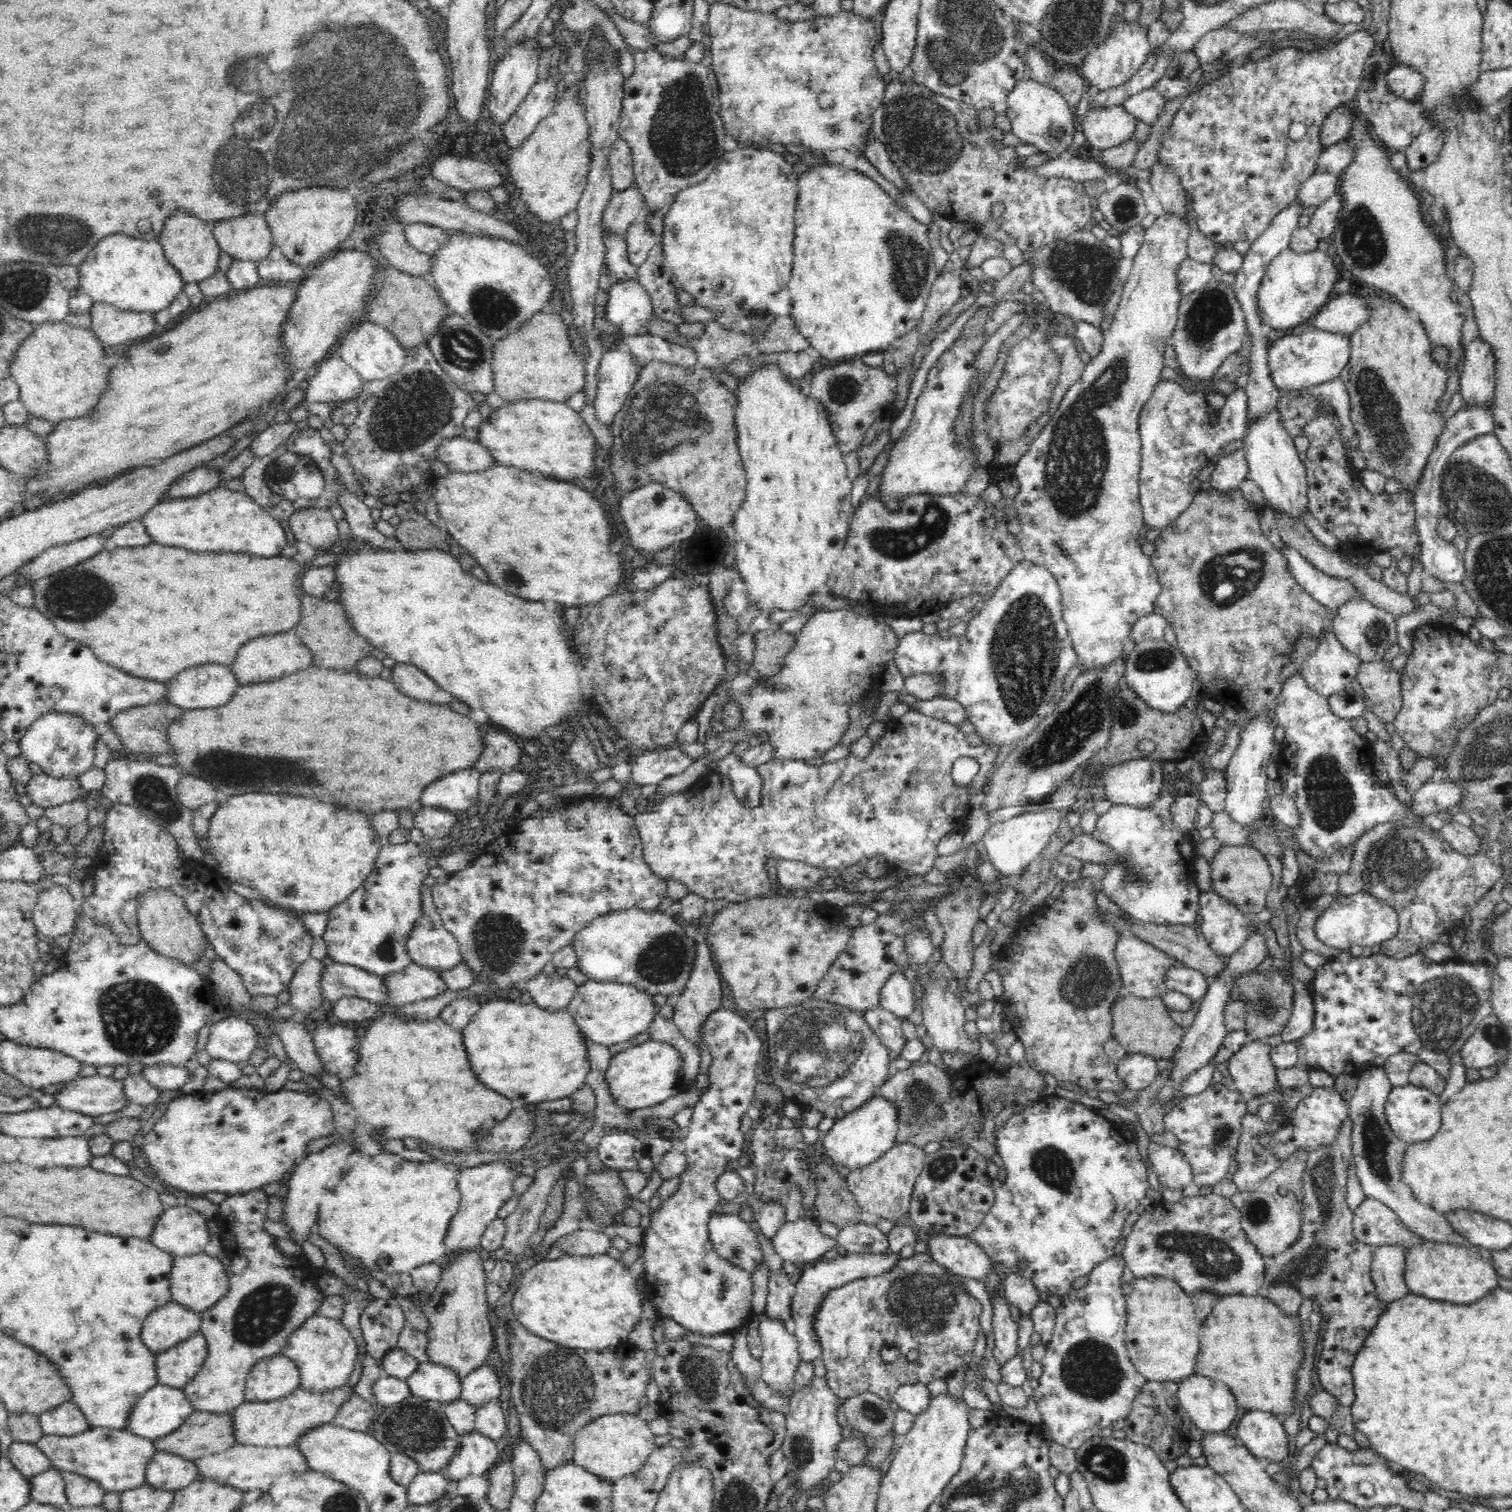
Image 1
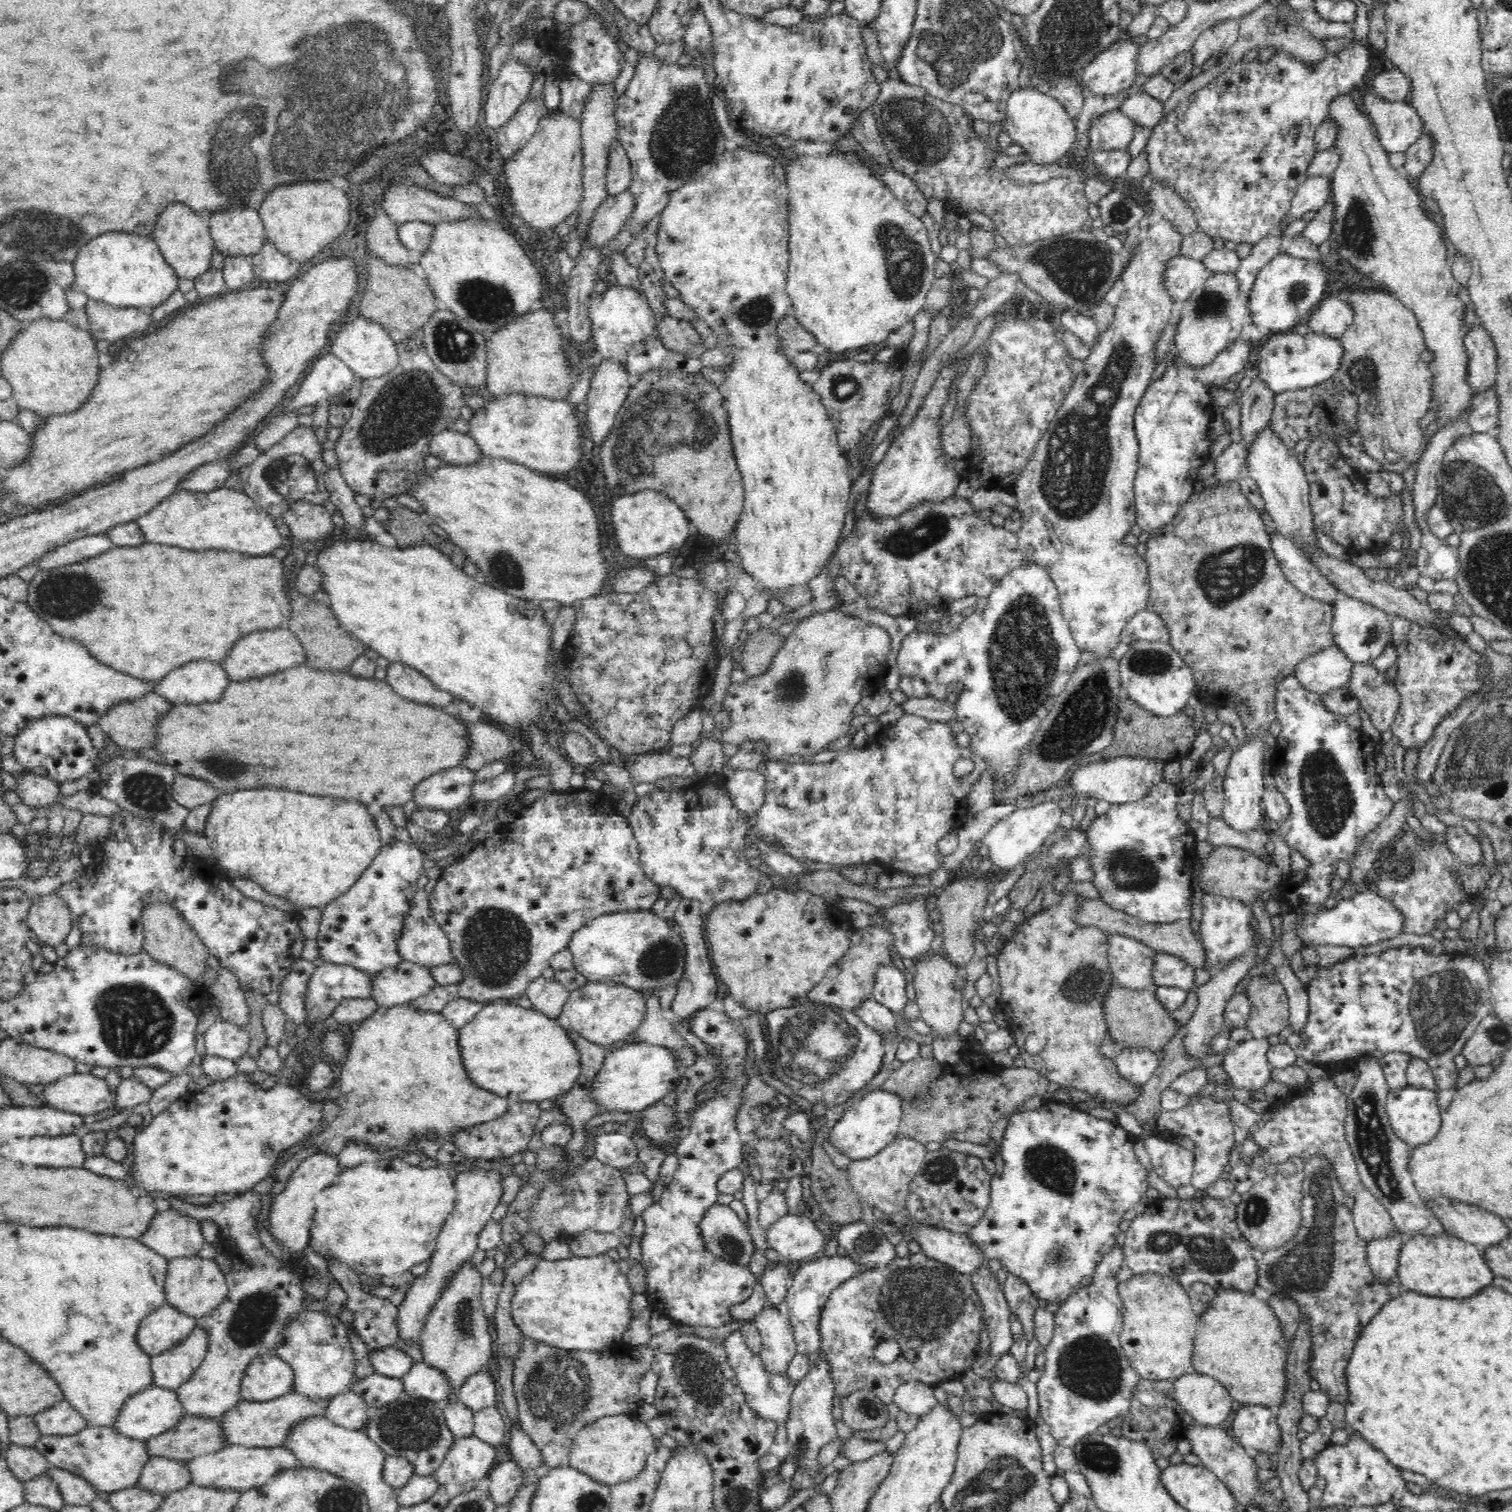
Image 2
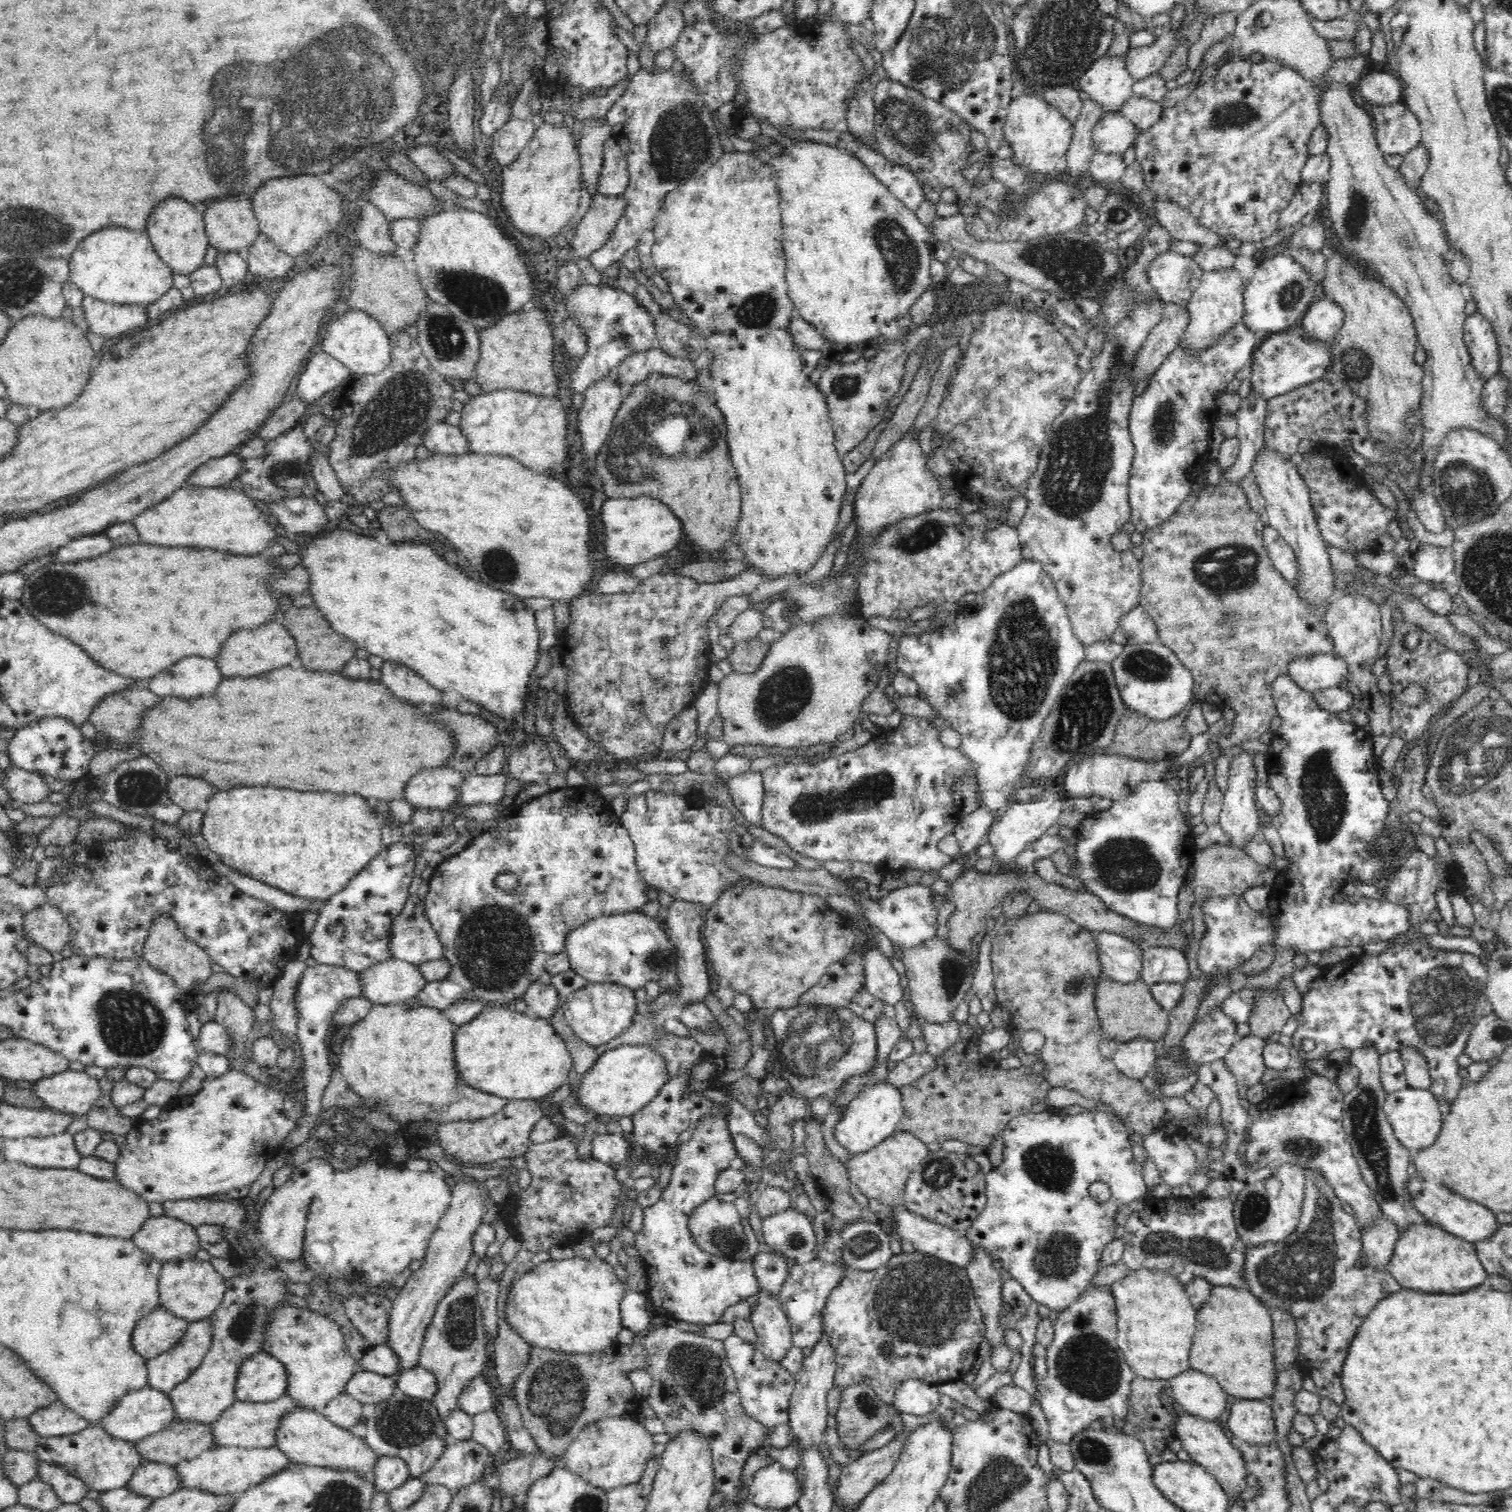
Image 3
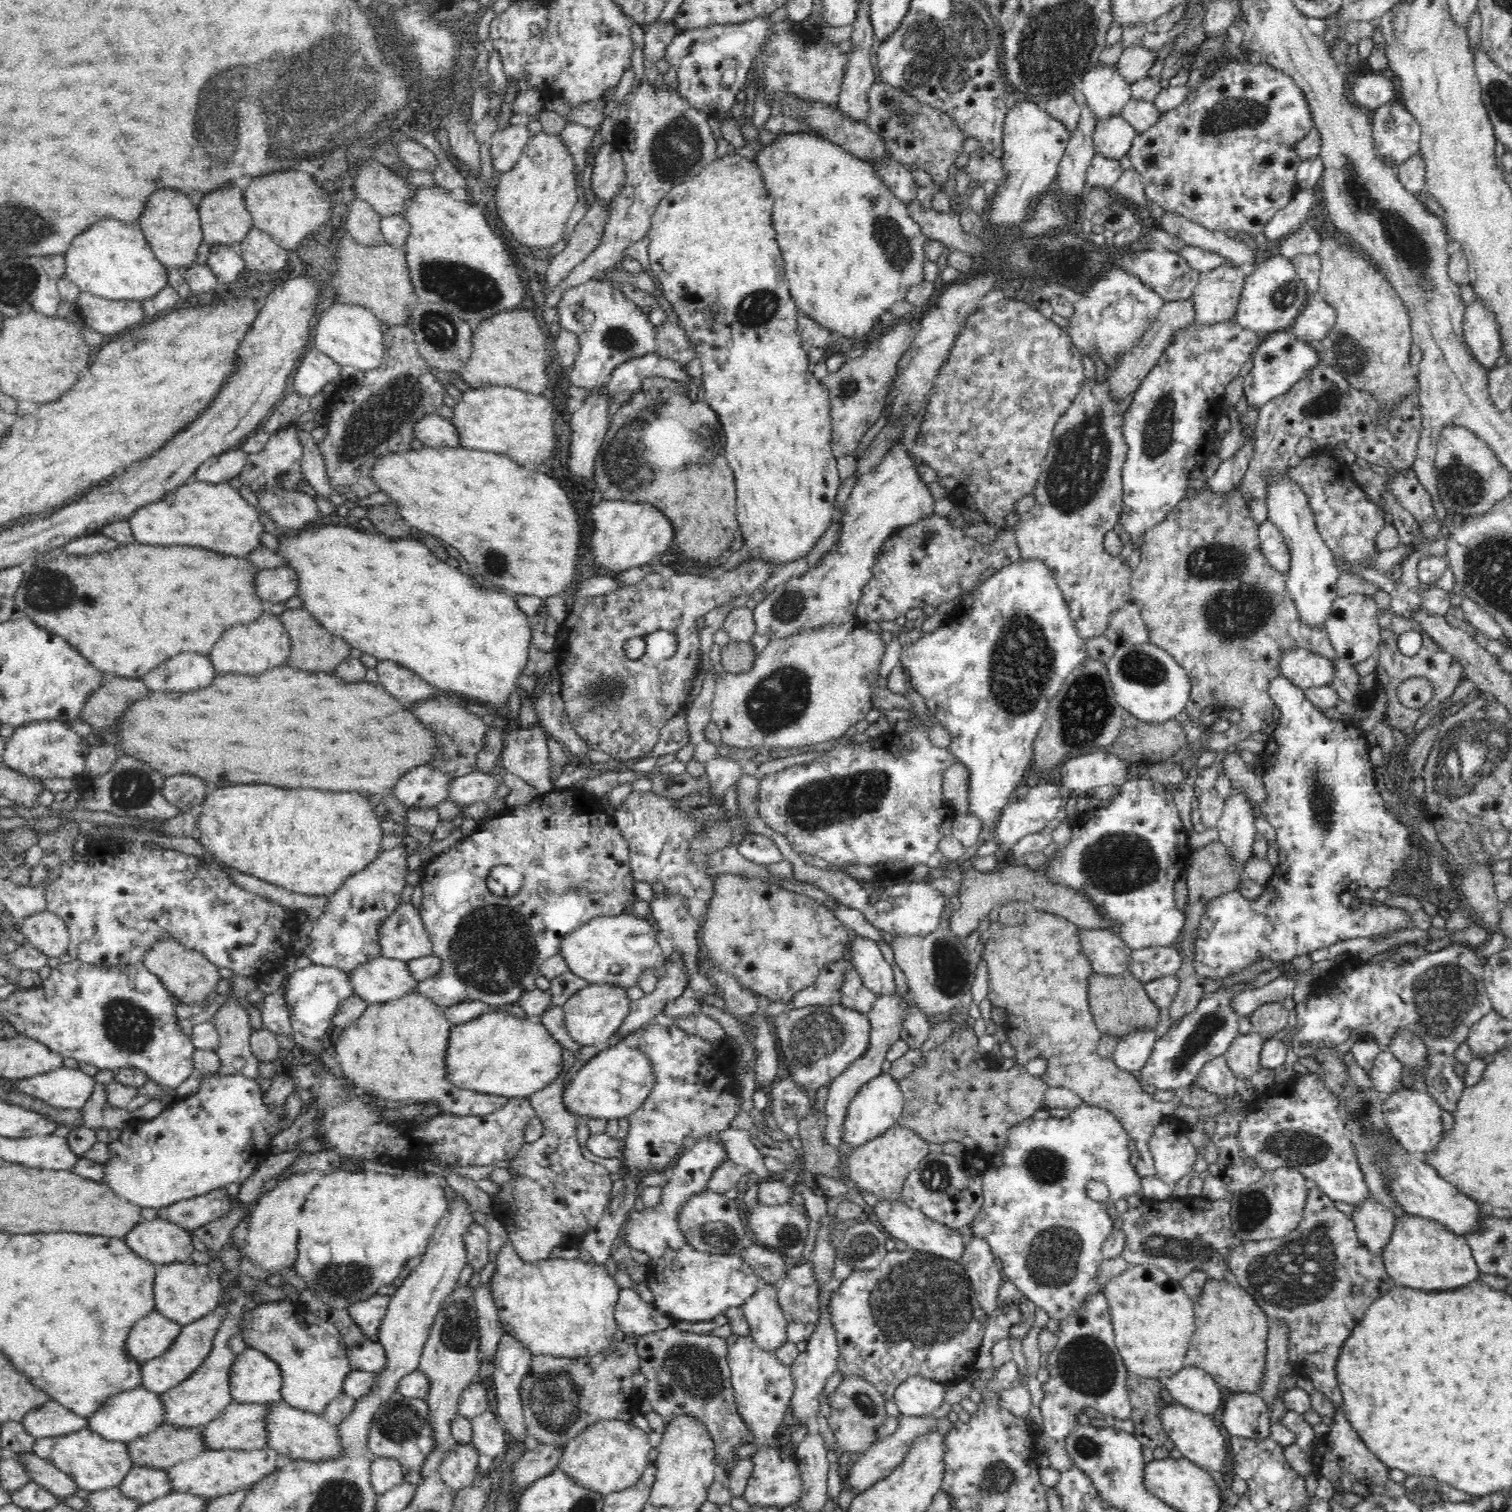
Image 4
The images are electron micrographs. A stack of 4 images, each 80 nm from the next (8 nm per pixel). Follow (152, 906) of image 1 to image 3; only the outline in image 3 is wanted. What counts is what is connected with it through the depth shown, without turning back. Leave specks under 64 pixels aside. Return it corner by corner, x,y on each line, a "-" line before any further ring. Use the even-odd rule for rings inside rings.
162,912
151,918
148,936
143,946
143,957
148,959
150,965
158,967
174,976
178,985
190,993
199,994
197,988
208,980
212,974
212,961
206,949
186,936
185,931
178,925
170,913

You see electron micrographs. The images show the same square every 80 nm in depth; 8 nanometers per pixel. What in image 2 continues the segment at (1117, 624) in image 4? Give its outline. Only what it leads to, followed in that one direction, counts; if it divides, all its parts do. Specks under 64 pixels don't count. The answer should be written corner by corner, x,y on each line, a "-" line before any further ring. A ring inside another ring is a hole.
1148,610
1139,613
1126,624
1122,642
1131,645
1138,641
1165,641
1170,643
1170,630
1164,620

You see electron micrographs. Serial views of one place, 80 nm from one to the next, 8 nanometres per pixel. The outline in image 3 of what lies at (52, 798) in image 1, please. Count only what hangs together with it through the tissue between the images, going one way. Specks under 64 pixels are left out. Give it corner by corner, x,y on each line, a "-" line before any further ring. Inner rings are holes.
18,767
4,771
5,778
2,782
11,798
26,804
38,804
46,801
50,796
50,788
44,782
42,774
27,771

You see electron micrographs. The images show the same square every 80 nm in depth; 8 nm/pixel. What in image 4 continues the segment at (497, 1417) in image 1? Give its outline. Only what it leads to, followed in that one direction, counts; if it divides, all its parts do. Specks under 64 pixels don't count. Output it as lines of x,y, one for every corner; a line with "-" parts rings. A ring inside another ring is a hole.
490,1410
471,1419
473,1437
471,1444
480,1451
480,1454
492,1459
507,1450
506,1431
500,1426
498,1418

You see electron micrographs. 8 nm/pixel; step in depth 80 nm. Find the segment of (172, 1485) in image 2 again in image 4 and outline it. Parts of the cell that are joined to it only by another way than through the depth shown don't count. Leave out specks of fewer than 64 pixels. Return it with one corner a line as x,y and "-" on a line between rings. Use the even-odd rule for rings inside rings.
135,1465
119,1487
123,1494
141,1500
143,1504
174,1492
168,1469
146,1465

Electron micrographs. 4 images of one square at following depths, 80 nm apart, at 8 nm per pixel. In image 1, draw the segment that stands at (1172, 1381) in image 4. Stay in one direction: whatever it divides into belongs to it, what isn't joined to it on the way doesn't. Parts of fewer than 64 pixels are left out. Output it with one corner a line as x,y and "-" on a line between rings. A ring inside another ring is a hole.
1194,1374
1178,1382
1177,1397
1204,1433
1222,1434
1236,1420
1236,1397
1223,1382

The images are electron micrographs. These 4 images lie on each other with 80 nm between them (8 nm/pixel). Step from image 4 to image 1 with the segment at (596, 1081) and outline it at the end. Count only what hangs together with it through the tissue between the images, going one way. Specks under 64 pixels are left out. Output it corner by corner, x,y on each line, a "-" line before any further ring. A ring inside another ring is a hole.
649,1040
628,1048
612,1058
607,1082
618,1103
632,1110
660,1104
683,1091
684,1062
682,1054
668,1042

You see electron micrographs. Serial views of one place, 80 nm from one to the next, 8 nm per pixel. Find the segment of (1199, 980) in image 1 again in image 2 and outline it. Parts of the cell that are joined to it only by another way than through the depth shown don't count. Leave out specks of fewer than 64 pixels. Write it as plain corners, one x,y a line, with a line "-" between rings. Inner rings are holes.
1157,952
1154,966
1154,983
1158,986
1180,988
1186,992
1197,992
1195,968
1187,962
1172,956

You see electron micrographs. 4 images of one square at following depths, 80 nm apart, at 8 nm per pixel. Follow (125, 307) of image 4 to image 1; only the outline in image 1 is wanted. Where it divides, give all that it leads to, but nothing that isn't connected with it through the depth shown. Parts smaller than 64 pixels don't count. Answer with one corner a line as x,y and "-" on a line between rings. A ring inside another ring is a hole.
94,302
90,310
91,332
104,345
120,346
156,335
155,313
138,313
116,309
115,306

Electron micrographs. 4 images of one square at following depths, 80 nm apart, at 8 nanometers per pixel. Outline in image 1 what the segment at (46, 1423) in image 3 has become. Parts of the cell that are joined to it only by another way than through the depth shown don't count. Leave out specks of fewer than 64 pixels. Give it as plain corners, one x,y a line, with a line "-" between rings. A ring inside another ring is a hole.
73,1400
39,1414
38,1418
44,1435
65,1437
82,1434
92,1427

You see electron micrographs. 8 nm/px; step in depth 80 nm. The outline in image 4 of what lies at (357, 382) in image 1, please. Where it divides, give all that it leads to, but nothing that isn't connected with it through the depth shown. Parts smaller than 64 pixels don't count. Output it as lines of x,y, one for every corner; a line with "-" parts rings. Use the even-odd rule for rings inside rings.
316,347
302,356
293,379
294,392
312,398
322,391
330,392
334,380
342,374
342,365

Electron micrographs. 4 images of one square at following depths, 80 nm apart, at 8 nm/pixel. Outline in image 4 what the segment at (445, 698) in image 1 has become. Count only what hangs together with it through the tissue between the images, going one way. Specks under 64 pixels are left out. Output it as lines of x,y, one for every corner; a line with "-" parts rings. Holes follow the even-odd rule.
379,660
376,668
378,672
378,683
396,698
402,698
402,703
411,706
416,702
428,700
428,698
437,698
440,694
440,689
432,688
429,682
418,677
414,672
407,670
405,667
398,665
394,661

